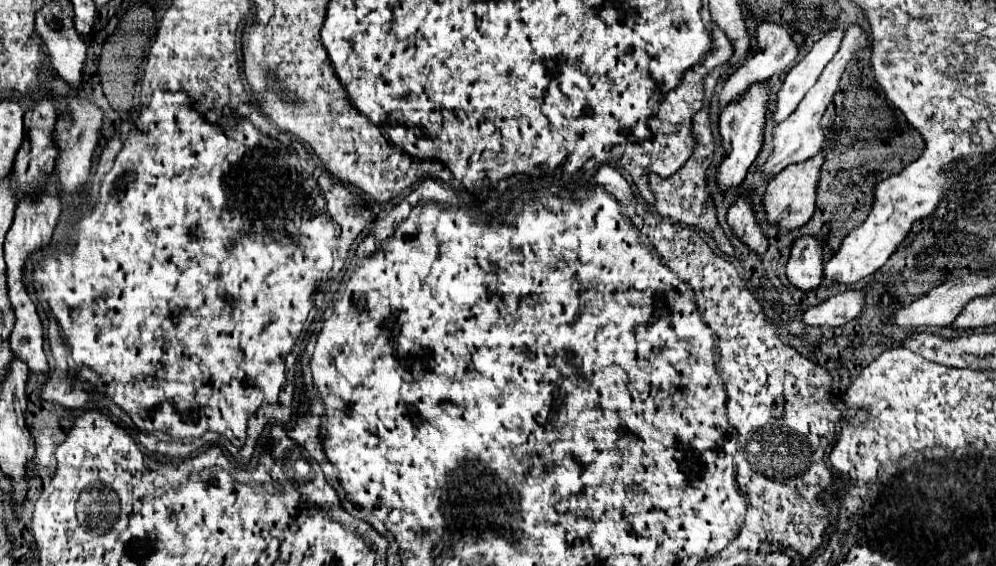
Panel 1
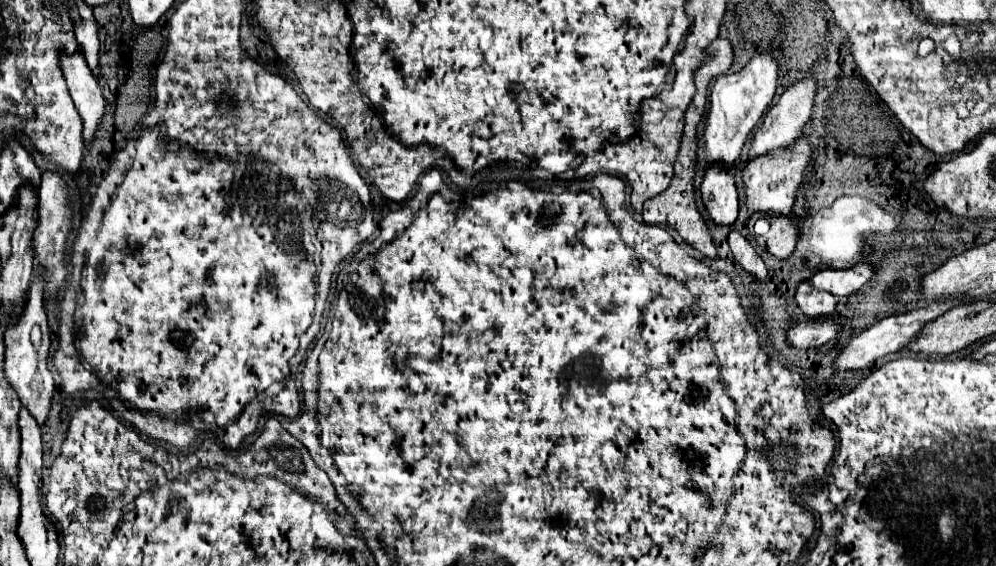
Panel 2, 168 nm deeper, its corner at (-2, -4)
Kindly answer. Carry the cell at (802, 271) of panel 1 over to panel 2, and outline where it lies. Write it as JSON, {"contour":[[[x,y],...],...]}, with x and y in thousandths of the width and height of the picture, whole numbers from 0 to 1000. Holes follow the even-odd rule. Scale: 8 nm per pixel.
{"contour":[[[805,496],[799,511],[799,535],[811,560],[831,560],[837,553],[841,528],[829,514],[817,511],[813,496]]]}

